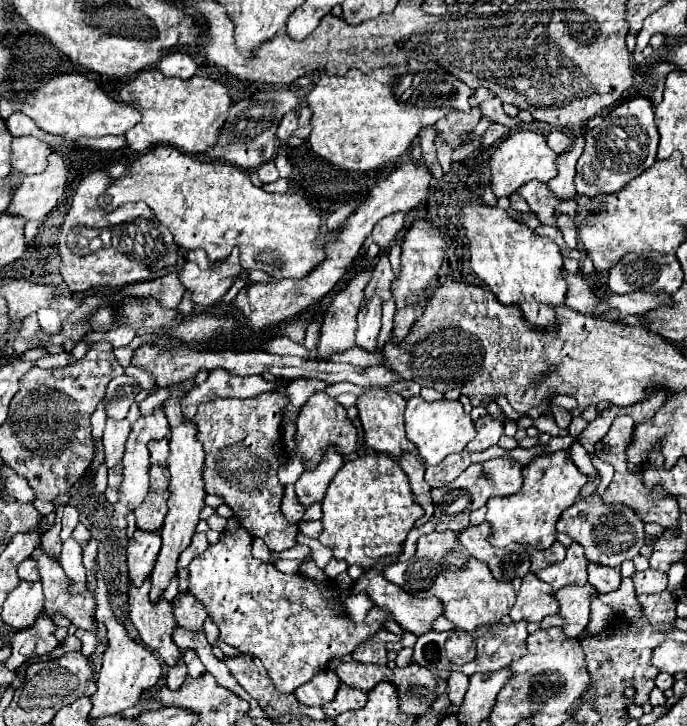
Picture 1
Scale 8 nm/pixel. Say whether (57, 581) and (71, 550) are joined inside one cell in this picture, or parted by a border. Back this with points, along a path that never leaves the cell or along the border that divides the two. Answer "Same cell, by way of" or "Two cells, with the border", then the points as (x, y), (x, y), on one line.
Two cells, with the border (58, 560), (59, 564), (64, 568), (67, 578), (70, 579), (70, 593), (77, 595), (78, 593), (88, 591)

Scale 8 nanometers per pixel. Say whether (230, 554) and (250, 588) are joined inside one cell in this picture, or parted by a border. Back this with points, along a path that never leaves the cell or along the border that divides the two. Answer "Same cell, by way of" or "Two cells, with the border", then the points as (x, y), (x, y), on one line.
Same cell, by way of (238, 572)

